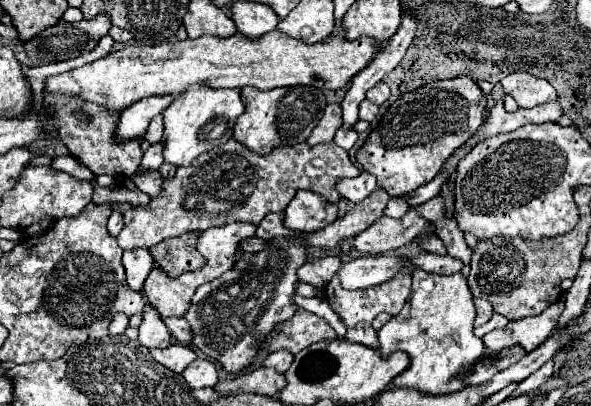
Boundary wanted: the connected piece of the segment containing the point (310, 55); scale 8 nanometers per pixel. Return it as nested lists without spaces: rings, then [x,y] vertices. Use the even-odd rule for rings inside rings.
[[[239,32],[227,38],[213,38],[213,36],[199,36],[195,40],[187,38],[183,42],[175,44],[159,44],[159,46],[127,46],[115,52],[109,52],[107,56],[85,64],[81,68],[73,68],[71,72],[49,76],[45,78],[43,94],[69,94],[77,96],[85,102],[93,102],[97,106],[103,106],[109,112],[123,112],[131,104],[149,98],[149,96],[179,96],[187,88],[195,84],[203,84],[209,88],[243,88],[253,86],[257,90],[273,90],[281,86],[317,86],[317,88],[329,88],[337,90],[343,88],[377,52],[379,42],[369,40],[367,36],[357,40],[345,40],[343,36],[329,36],[323,42],[317,44],[301,44],[299,40],[293,40],[289,36],[281,36],[281,32],[271,32],[271,36],[261,36],[261,40],[245,40]]]

